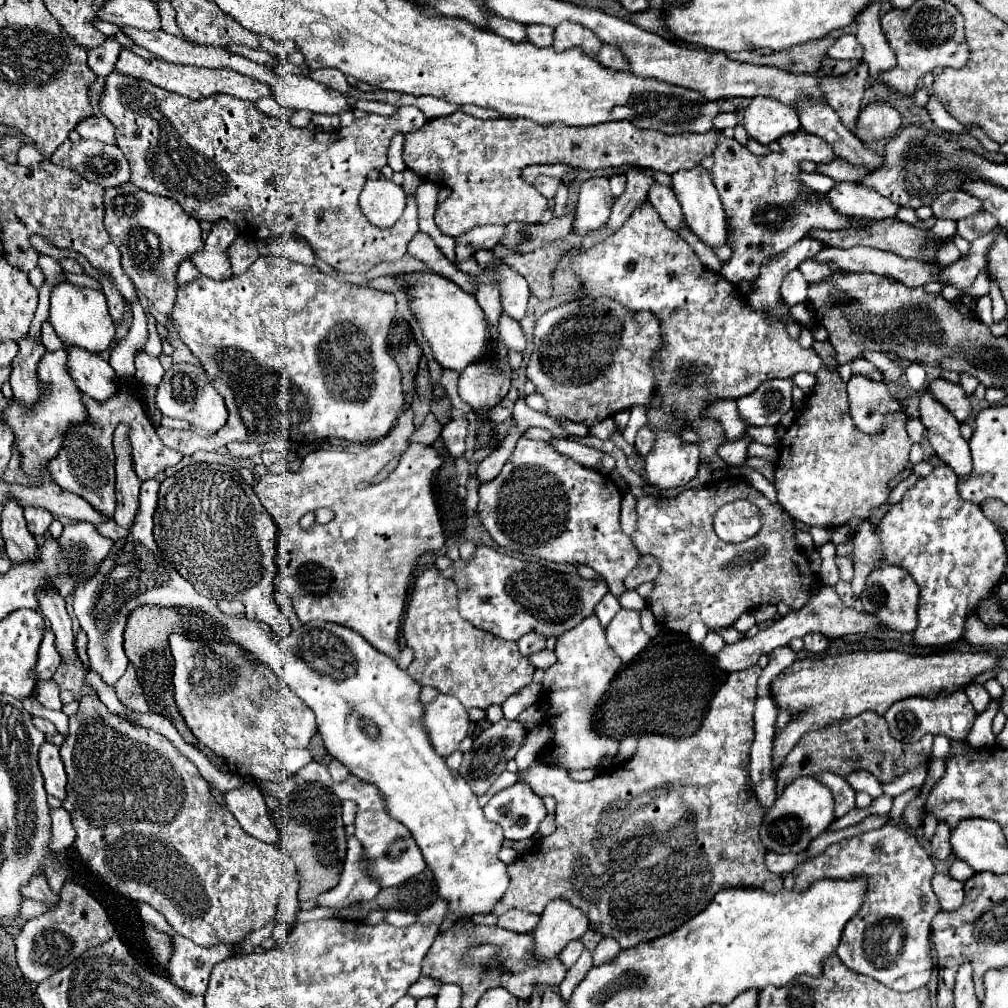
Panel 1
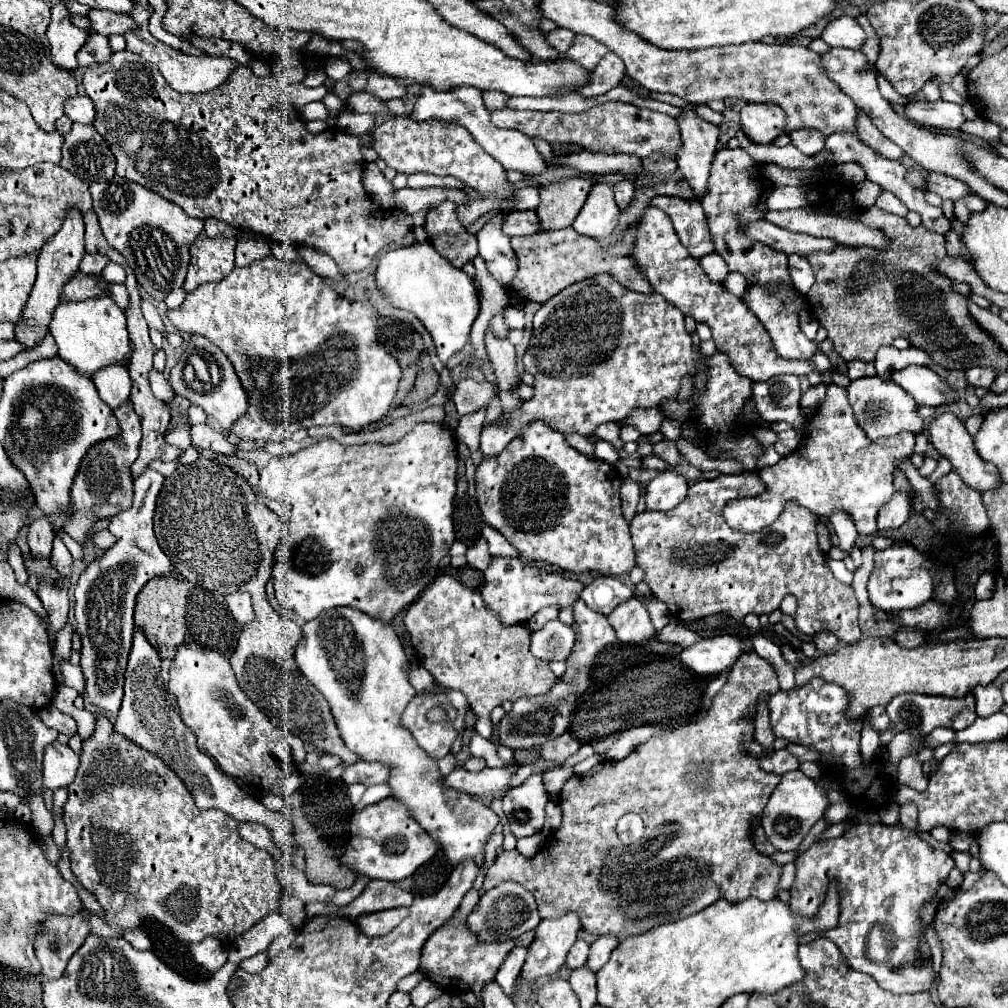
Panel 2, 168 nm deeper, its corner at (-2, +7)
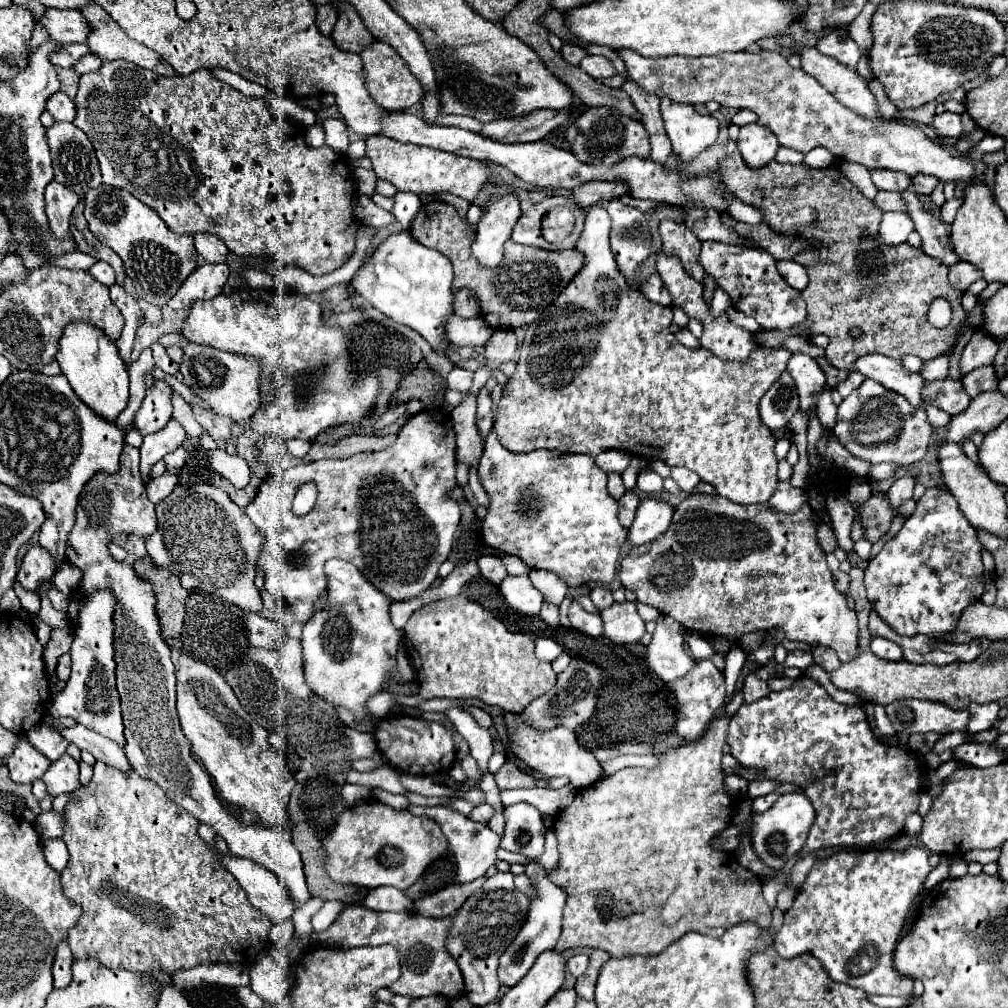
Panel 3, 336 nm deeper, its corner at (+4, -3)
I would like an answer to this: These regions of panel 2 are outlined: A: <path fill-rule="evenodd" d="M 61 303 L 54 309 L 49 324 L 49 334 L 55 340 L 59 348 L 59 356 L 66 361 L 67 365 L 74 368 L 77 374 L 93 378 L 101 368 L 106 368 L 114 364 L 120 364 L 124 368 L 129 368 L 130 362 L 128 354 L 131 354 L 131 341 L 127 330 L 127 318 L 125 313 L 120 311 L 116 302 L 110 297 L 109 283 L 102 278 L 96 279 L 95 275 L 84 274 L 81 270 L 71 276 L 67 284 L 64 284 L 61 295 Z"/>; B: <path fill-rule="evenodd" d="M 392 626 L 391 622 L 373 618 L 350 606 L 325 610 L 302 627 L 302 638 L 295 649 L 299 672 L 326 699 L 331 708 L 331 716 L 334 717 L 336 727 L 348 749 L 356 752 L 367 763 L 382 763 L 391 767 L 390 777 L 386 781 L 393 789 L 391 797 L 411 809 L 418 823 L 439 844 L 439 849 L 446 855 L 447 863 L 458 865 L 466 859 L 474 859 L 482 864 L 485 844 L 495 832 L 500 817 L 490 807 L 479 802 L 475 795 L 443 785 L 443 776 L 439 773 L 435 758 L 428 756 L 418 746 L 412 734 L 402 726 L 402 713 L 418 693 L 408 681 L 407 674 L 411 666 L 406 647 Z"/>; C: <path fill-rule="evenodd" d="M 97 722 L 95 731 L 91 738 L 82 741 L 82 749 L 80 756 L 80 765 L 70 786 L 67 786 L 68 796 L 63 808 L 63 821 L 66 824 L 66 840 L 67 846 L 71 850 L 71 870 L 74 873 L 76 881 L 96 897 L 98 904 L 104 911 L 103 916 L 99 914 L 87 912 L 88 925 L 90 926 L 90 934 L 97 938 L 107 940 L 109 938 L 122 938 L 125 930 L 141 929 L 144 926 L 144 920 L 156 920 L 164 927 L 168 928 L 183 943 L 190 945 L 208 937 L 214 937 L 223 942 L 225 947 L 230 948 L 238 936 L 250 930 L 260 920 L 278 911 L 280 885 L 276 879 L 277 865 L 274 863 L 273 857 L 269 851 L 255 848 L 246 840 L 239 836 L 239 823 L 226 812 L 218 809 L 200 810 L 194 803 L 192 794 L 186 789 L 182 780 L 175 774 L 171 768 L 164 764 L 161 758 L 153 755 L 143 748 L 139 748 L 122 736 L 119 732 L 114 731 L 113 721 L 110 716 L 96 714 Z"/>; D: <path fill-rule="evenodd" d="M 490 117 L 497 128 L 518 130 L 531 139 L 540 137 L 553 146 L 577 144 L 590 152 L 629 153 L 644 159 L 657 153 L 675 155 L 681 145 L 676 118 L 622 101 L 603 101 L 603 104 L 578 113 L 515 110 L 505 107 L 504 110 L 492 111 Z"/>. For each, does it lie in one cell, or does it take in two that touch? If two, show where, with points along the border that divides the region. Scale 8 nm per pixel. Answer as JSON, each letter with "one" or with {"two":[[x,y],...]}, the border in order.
{"A":{"two":[[109,297],[98,296],[85,300],[61,302]]},"B":"one","C":"one","D":"one"}

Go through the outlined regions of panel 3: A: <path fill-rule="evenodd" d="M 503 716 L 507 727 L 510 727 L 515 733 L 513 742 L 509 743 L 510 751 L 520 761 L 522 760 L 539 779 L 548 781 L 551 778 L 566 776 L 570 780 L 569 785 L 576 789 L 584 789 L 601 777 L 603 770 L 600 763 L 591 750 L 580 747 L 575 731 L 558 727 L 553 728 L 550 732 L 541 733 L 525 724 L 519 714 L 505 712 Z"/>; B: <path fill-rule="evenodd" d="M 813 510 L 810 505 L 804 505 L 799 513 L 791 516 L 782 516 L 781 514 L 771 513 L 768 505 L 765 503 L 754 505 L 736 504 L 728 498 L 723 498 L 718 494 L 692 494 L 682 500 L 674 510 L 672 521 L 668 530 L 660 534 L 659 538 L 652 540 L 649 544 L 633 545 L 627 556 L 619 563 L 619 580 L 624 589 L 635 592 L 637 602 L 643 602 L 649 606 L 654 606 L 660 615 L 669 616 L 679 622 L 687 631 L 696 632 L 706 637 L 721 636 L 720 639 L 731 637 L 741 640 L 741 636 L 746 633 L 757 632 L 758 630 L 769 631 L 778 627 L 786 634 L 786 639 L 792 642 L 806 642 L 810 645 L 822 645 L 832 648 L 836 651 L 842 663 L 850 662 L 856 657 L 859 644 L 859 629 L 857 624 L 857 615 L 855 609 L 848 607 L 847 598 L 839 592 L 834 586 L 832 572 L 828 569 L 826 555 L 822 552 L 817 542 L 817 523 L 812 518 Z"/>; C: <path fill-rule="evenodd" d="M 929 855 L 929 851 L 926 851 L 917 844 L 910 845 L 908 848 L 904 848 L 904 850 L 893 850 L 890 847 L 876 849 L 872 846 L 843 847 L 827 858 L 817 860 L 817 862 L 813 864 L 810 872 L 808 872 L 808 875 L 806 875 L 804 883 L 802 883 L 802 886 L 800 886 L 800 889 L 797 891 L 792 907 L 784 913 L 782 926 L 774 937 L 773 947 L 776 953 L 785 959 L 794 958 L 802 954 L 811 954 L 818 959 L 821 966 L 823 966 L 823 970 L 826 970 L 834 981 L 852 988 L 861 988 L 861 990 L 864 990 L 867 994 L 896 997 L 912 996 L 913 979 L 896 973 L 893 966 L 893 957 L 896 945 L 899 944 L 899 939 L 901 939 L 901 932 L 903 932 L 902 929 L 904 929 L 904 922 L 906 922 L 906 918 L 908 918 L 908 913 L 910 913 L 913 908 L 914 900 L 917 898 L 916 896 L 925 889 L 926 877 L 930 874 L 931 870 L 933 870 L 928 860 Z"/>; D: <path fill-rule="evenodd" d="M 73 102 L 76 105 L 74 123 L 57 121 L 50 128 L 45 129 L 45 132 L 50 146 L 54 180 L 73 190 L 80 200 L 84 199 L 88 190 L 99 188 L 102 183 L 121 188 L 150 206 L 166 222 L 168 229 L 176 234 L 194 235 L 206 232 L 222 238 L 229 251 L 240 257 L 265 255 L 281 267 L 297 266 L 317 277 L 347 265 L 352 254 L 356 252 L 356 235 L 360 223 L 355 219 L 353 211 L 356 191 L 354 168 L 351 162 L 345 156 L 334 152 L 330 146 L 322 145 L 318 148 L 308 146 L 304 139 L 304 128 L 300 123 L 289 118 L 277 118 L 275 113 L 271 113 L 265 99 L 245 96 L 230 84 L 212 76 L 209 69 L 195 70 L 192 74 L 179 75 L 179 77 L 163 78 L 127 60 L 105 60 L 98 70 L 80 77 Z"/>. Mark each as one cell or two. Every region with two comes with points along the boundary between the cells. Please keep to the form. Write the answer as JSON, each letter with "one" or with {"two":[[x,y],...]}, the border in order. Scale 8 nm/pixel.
{"A":"one","B":"one","C":"one","D":{"two":[[73,123],[85,133],[93,145],[103,182]]}}

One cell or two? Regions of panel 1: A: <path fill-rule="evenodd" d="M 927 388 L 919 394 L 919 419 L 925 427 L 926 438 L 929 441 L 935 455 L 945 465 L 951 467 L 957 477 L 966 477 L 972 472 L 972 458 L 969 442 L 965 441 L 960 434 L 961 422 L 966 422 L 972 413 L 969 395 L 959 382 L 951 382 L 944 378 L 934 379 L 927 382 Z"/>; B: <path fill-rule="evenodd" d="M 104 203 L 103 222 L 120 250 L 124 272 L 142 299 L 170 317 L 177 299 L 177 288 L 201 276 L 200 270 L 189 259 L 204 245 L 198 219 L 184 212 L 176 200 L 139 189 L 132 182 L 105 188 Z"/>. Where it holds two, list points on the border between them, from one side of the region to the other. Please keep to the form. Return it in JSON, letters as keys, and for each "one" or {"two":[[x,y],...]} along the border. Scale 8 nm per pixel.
{"A":{"two":[[926,390],[937,398],[960,422]]},"B":{"two":[[188,259],[186,258],[177,268],[175,279],[178,286]]}}

